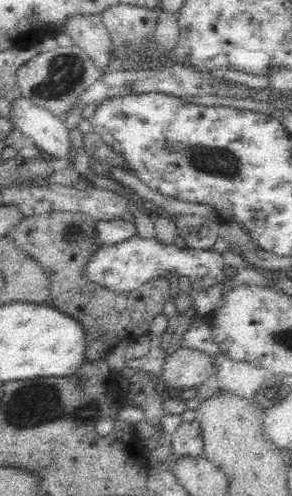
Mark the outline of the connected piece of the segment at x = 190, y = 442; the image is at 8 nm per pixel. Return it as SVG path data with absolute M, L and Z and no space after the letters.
M195 420L181 421L175 432L166 438L171 441L173 454L179 457L201 458L204 456L203 439L199 424Z

